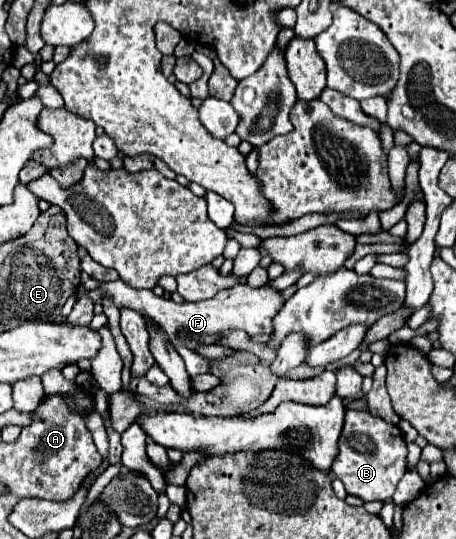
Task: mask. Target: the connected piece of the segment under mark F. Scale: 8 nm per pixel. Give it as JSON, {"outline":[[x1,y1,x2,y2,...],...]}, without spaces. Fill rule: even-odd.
{"outline":[[122,279,100,283,98,289,84,291,84,295,90,297,94,303,110,299,120,309,126,307,126,309,134,309,142,315,148,315,164,329,164,333,168,335,168,341,174,347,188,347,192,351,198,345,214,343,220,335,224,335,230,329,242,329,248,335,256,335,256,333,270,335,272,333,272,317,284,305,284,299,270,285,264,285,260,289,250,289,248,285,234,285,230,289,224,289,222,293,218,293,212,299,198,301,198,303,182,303,182,305,178,305,166,297,156,297,150,289,130,287]]}

